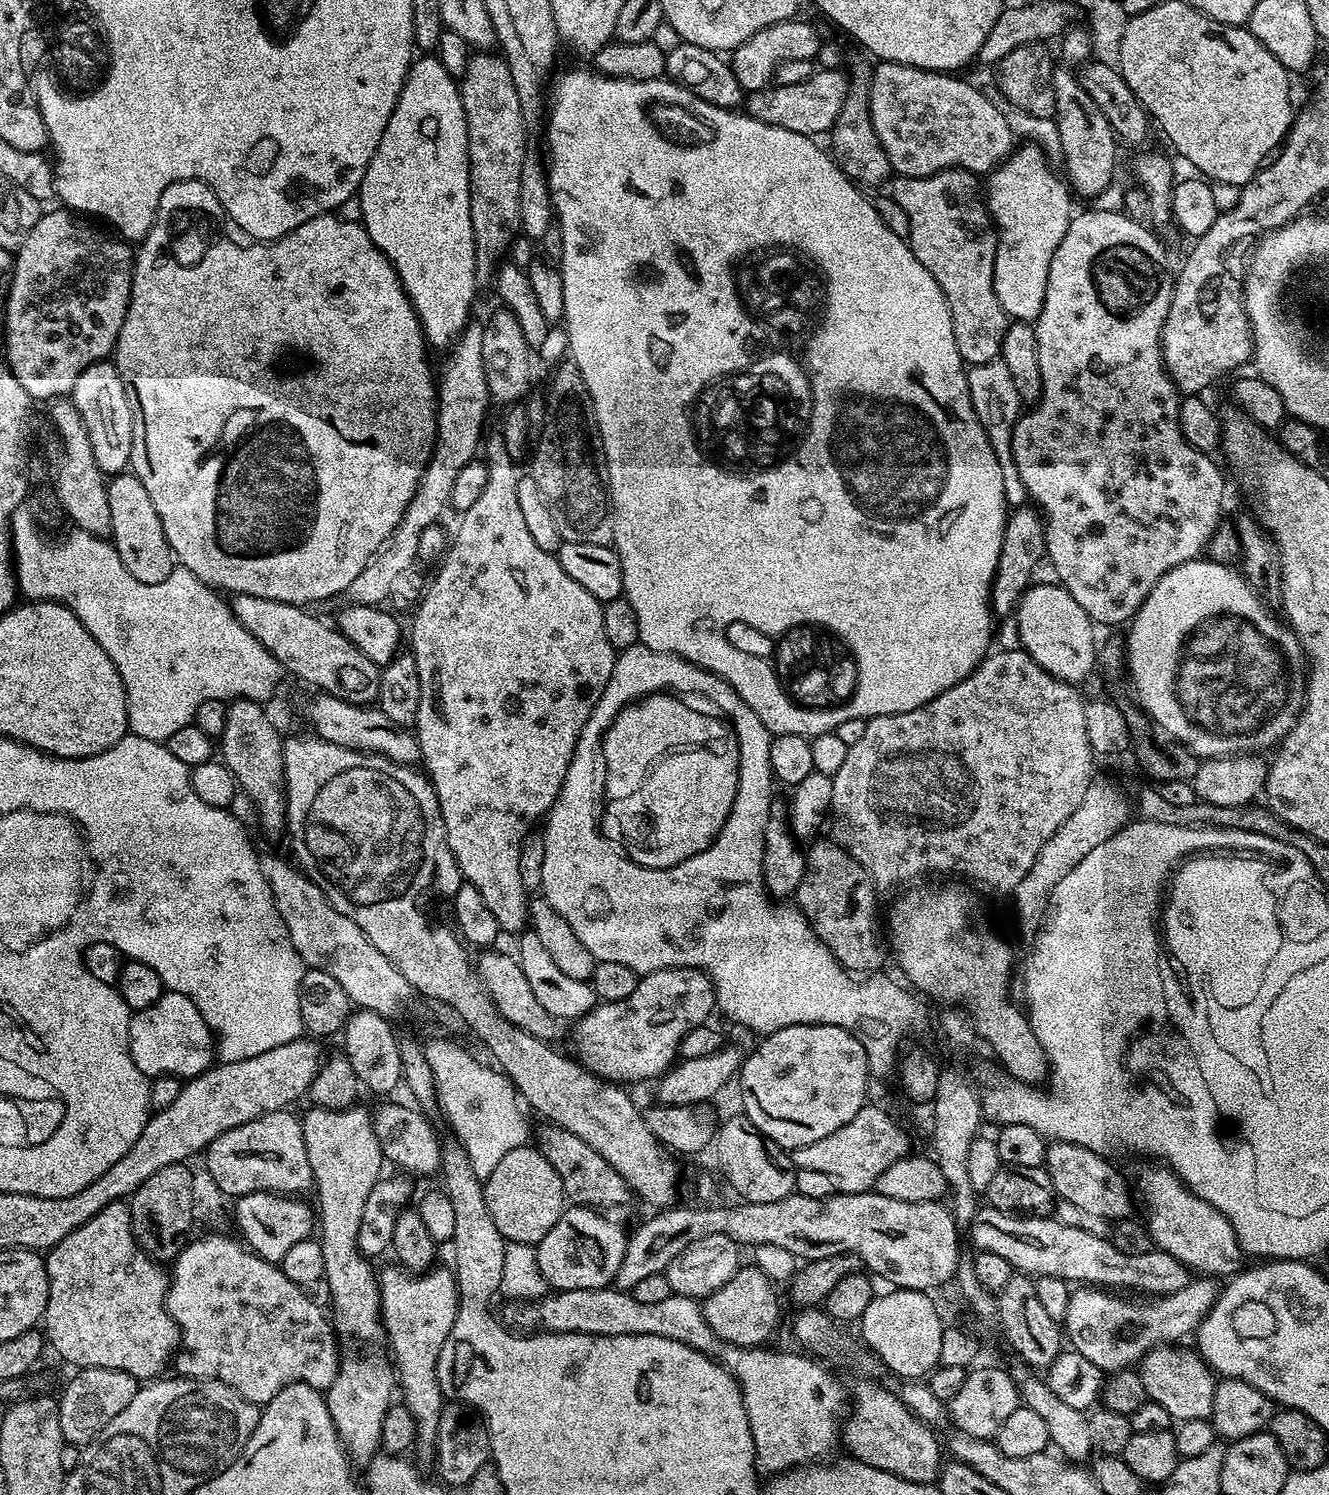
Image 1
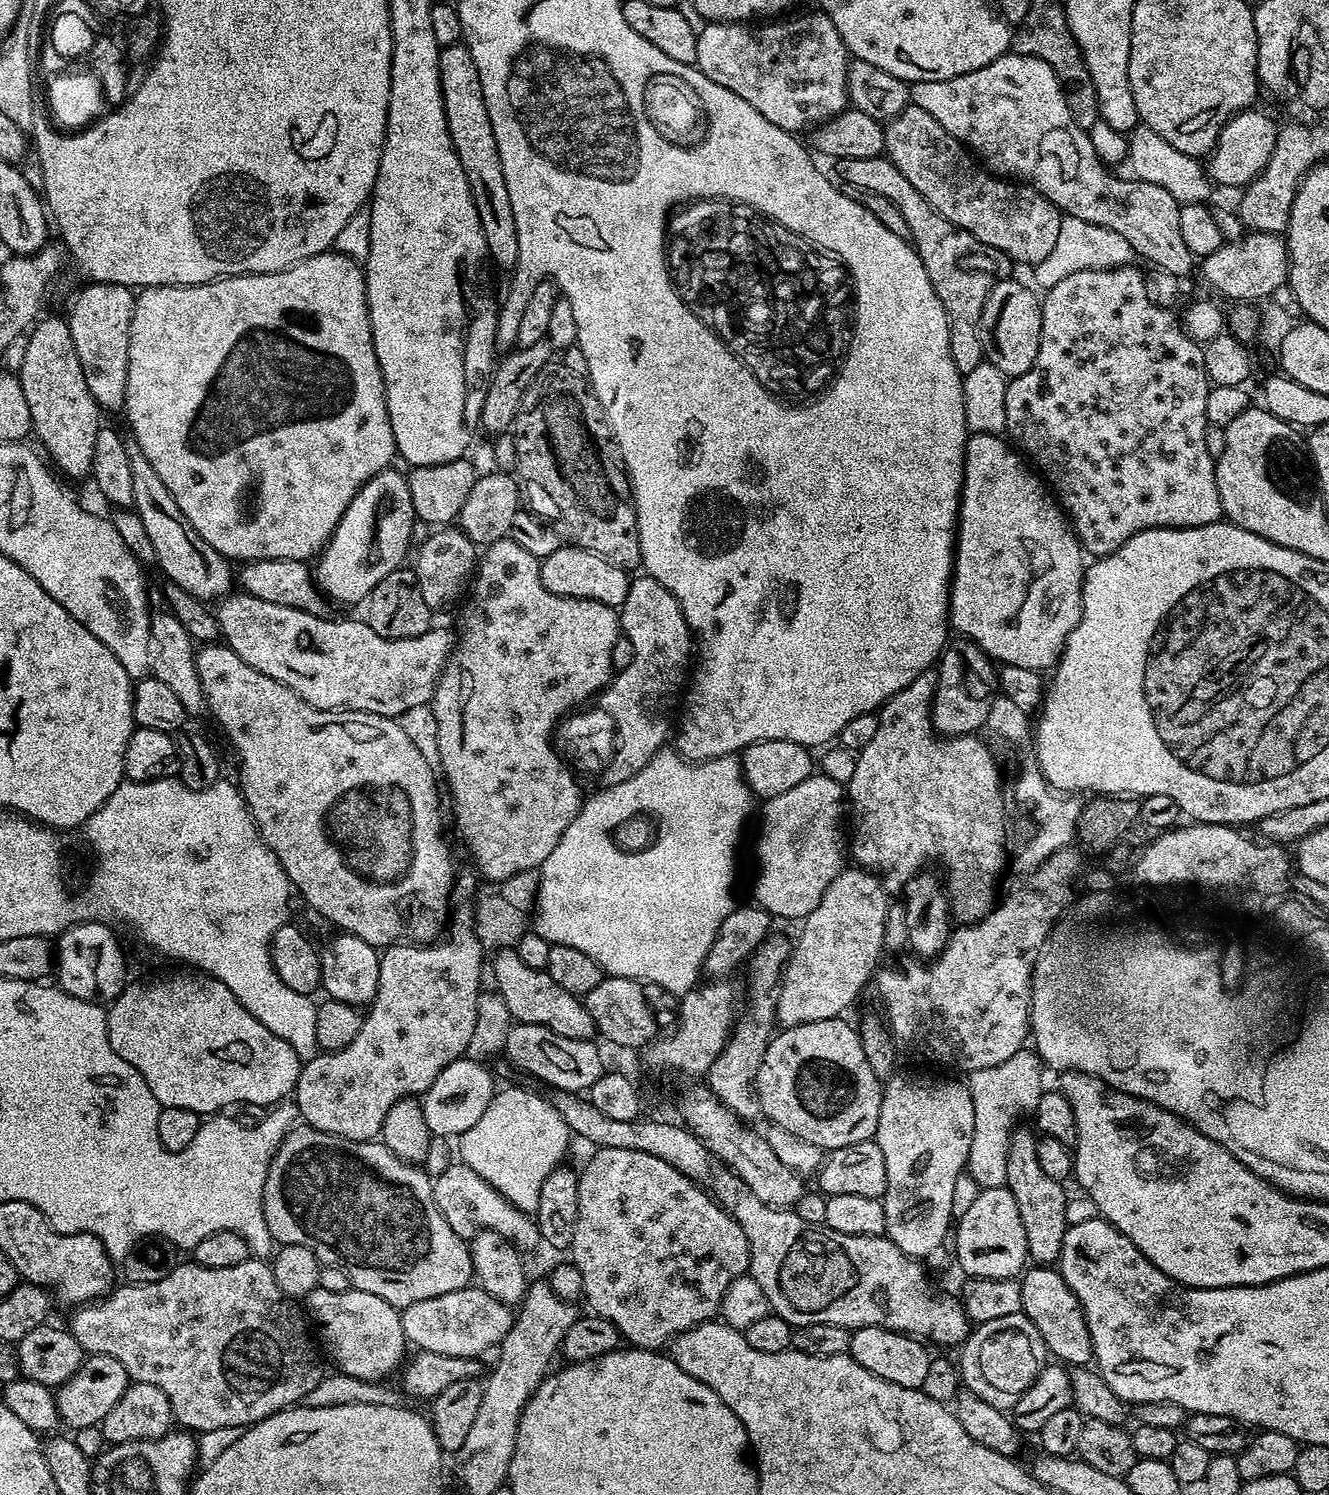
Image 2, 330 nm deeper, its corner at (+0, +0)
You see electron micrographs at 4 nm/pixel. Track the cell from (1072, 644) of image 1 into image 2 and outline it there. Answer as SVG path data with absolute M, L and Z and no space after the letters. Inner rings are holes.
M977 432L969 435L966 446L964 447L964 489L960 491L960 519L956 529L956 547L954 549L954 563L952 566L952 586L948 593L948 618L953 629L956 628L961 637L966 640L972 640L987 655L991 656L993 661L999 662L1001 665L1009 664L1010 666L1022 666L1026 670L1034 670L1043 673L1044 668L1047 670L1055 669L1056 664L1060 660L1060 656L1064 653L1066 642L1070 638L1070 634L1074 630L1074 626L1078 626L1080 621L1080 607L1084 604L1084 574L1086 571L1086 553L1080 547L1079 540L1076 539L1075 532L1072 531L1071 523L1059 503L1054 499L1053 493L1046 487L1045 481L1026 463L1025 457L1003 435L994 436L992 434L982 434Z

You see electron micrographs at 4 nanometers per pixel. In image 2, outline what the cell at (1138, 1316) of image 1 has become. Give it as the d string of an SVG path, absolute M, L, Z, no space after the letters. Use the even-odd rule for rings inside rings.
M1032 1266L1019 1277L1019 1282L1024 1316L1034 1322L1049 1353L1068 1366L1087 1365L1093 1359L1090 1330L1078 1298L1065 1282L1064 1275L1052 1266Z

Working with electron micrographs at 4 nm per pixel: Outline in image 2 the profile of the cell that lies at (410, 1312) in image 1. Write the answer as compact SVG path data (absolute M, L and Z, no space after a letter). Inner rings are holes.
M297 1126L281 1142L280 1149L272 1155L272 1161L268 1167L266 1186L264 1187L266 1226L270 1226L270 1234L277 1245L293 1244L314 1250L321 1265L329 1264L344 1268L352 1287L362 1290L366 1294L378 1294L378 1298L390 1302L390 1306L394 1306L397 1310L402 1310L414 1302L426 1302L428 1298L438 1298L438 1294L450 1294L459 1288L469 1287L474 1280L469 1245L462 1238L458 1238L458 1234L454 1234L454 1230L450 1230L446 1218L442 1218L432 1197L432 1182L433 1177L429 1176L423 1167L408 1164L402 1158L398 1158L379 1139L351 1140L334 1134L326 1134L317 1128Z

